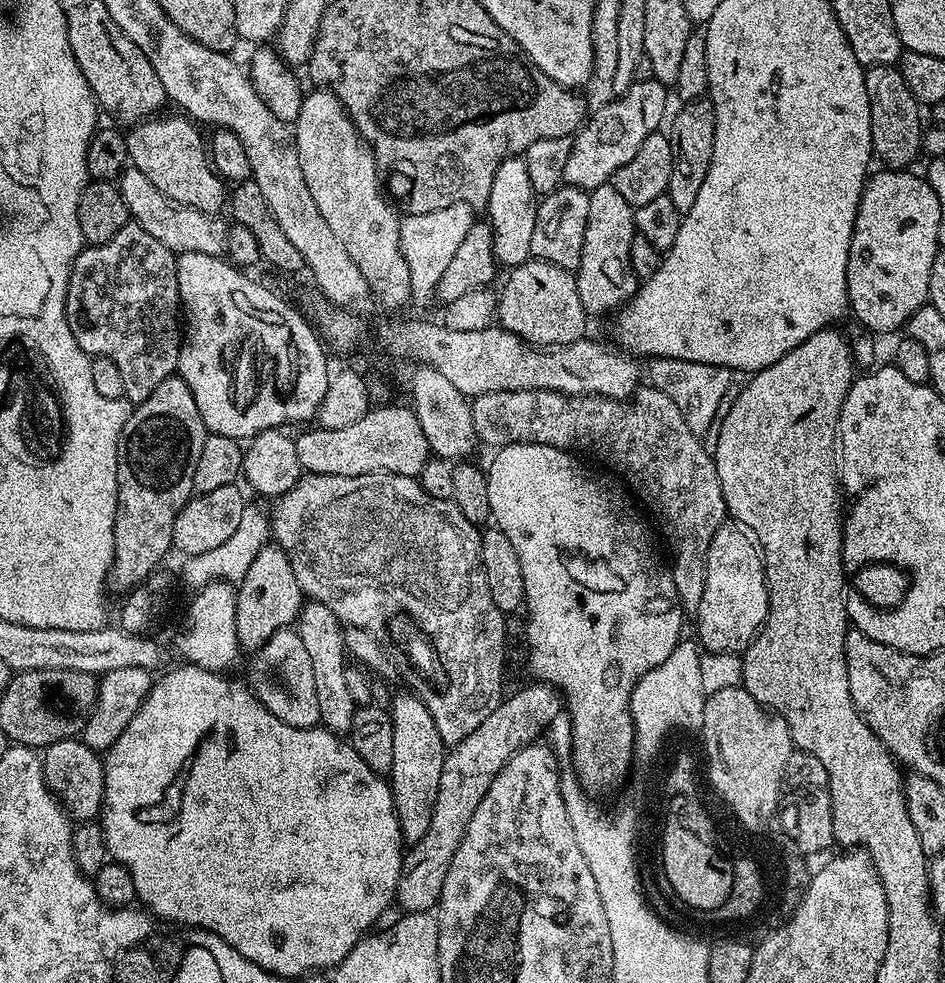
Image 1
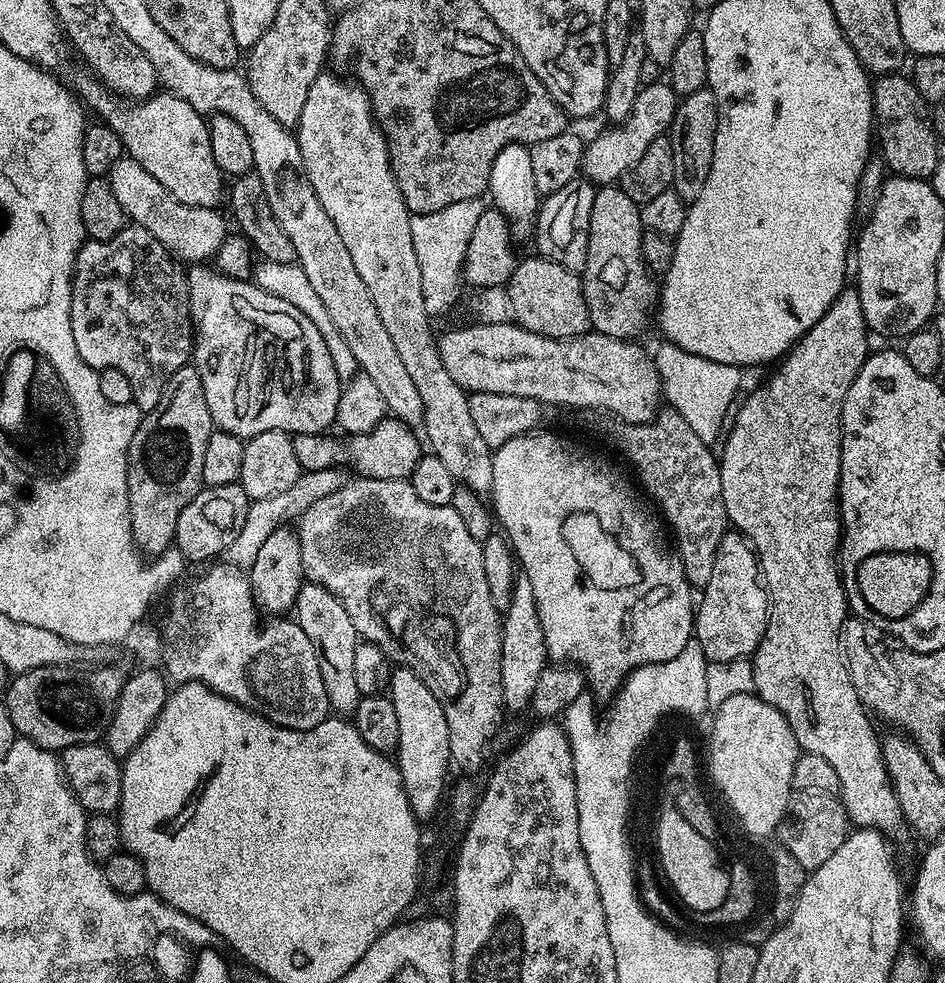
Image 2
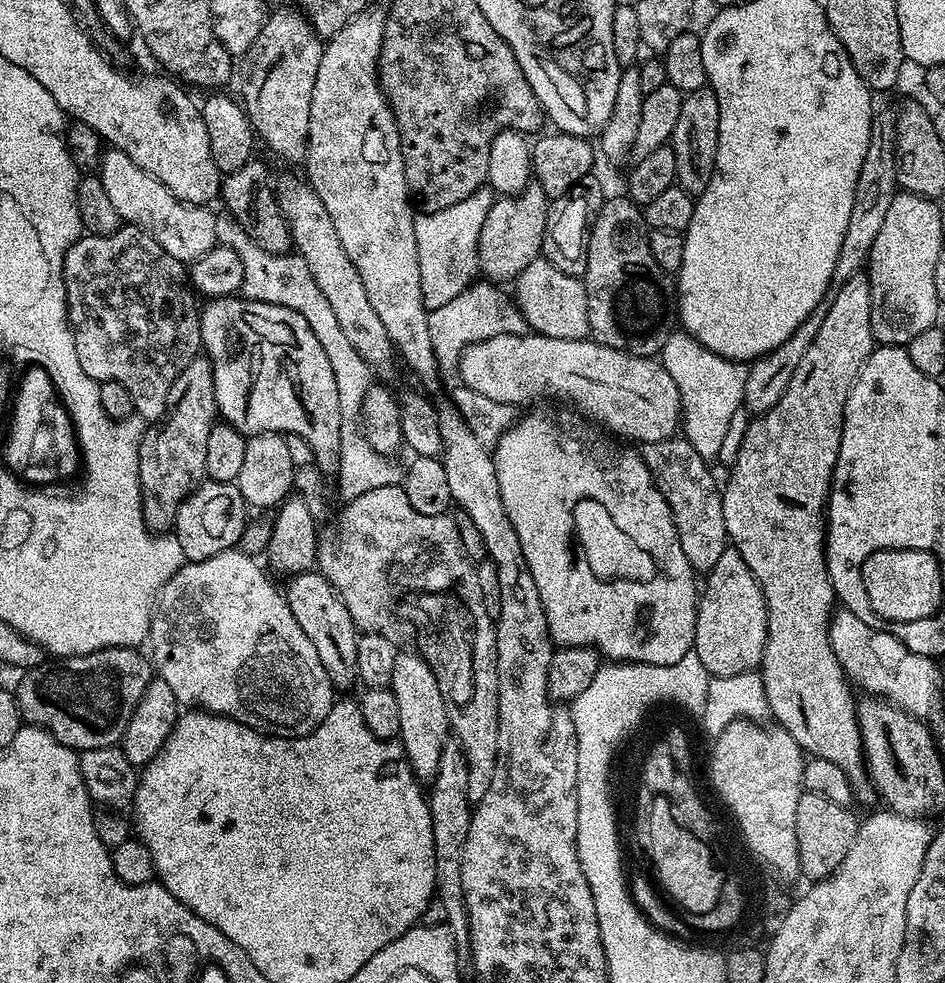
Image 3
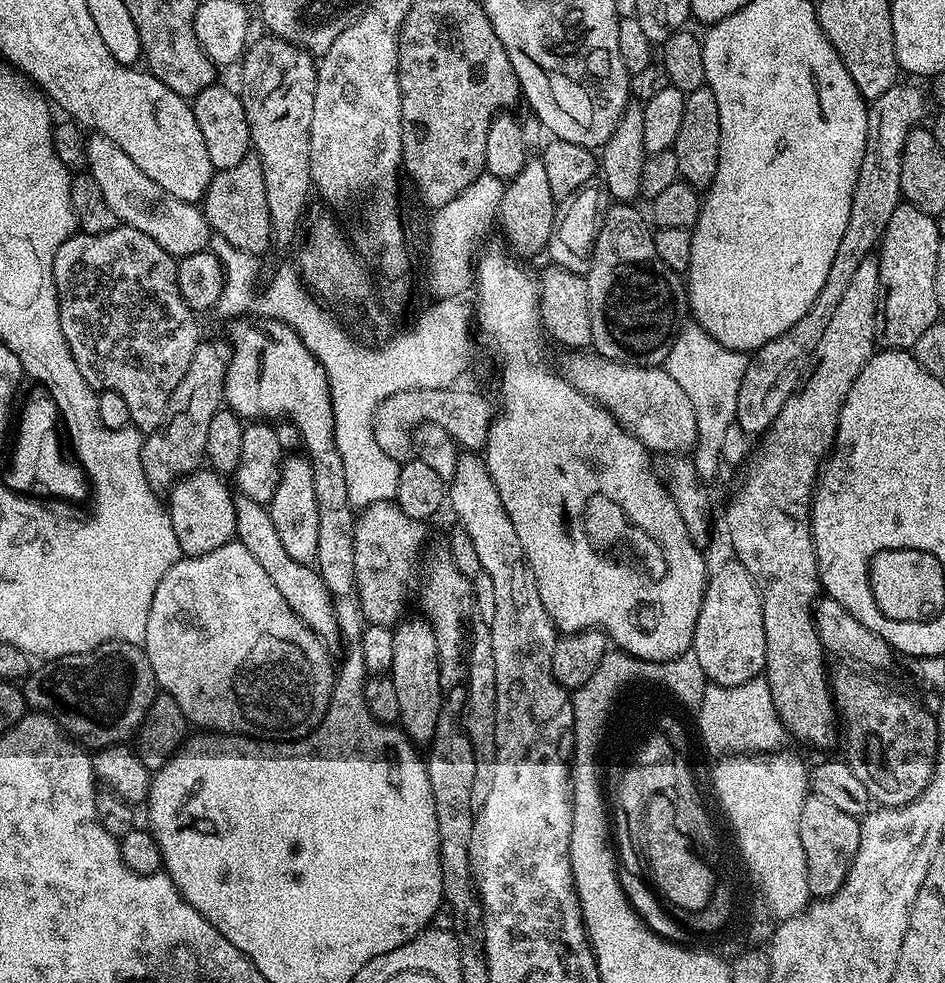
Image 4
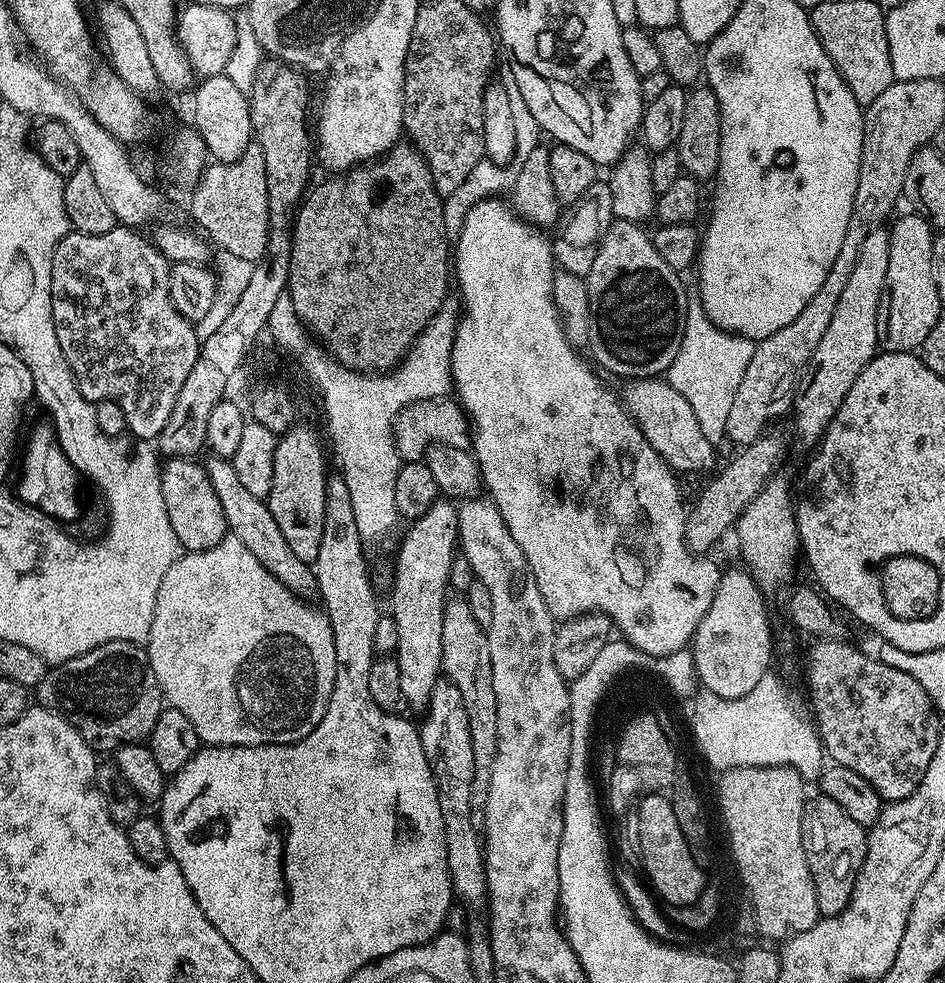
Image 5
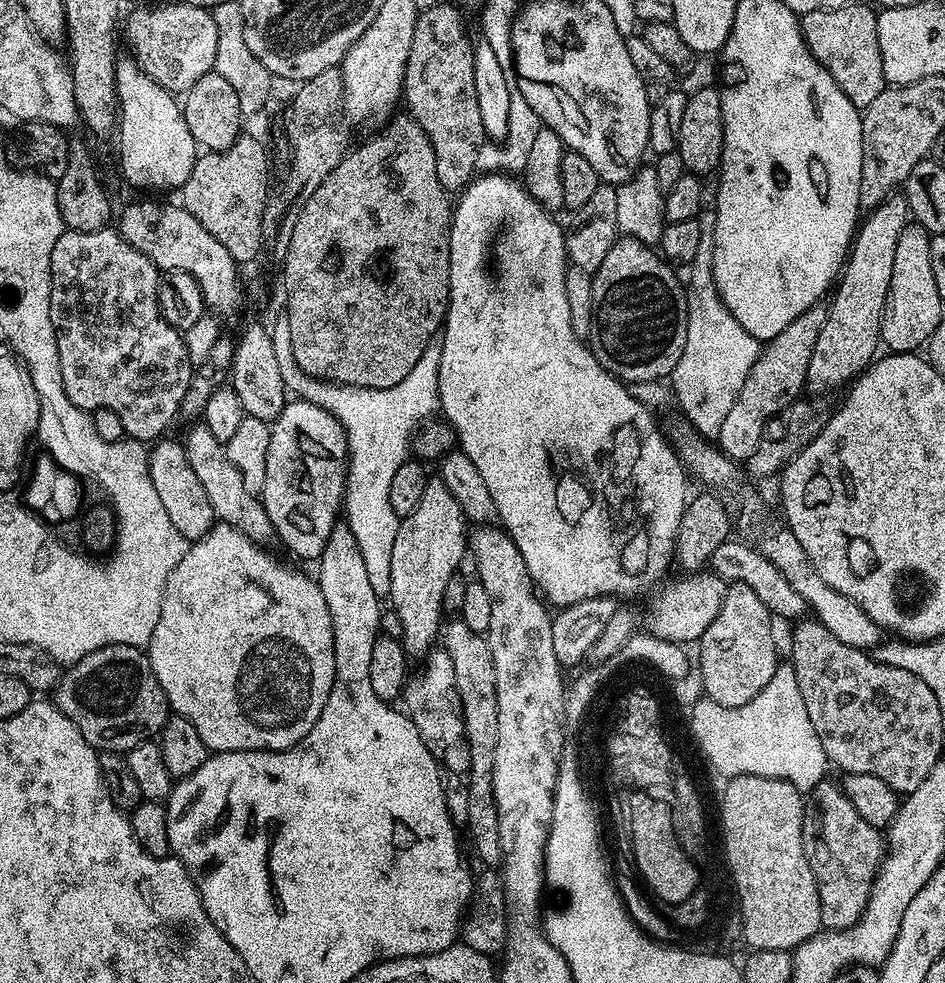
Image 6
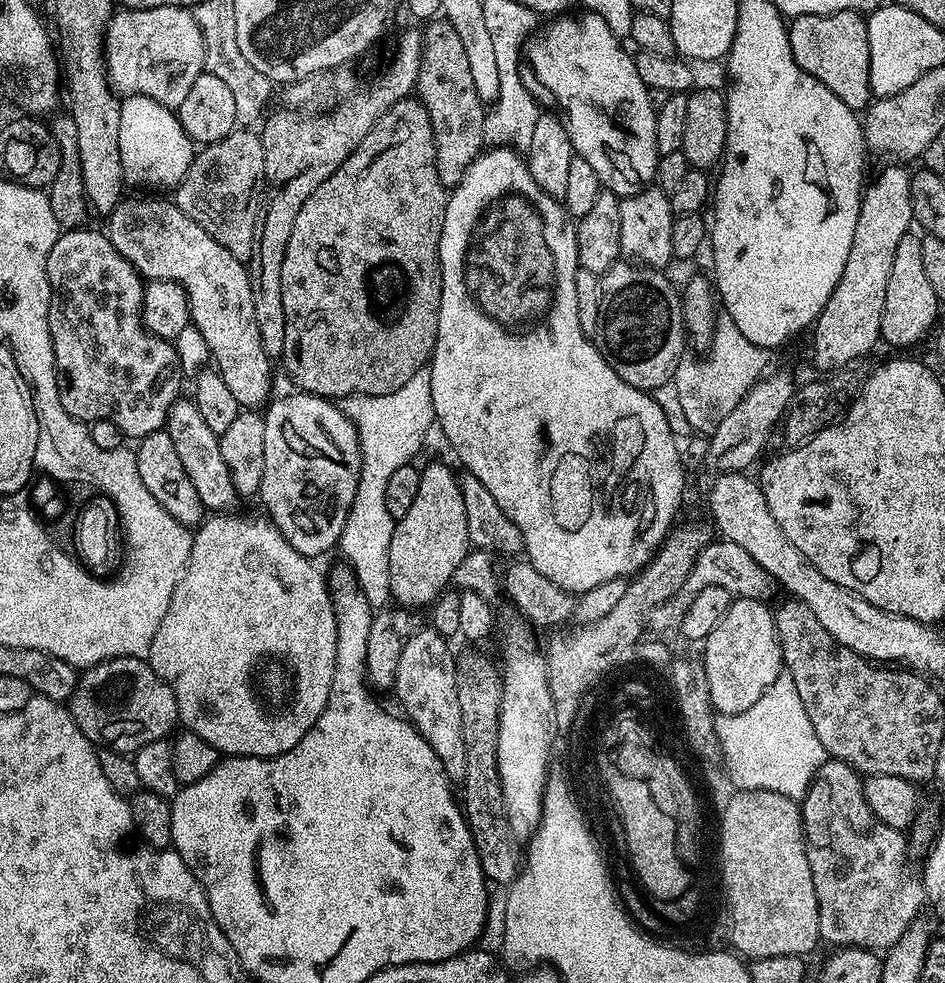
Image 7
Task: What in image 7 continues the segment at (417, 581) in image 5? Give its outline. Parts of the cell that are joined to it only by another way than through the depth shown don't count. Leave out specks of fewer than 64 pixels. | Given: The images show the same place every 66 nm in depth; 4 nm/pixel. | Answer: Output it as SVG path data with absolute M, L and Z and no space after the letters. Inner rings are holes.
M428 464L420 468L418 494L410 510L401 520L397 520L396 529L390 538L390 590L391 599L397 600L404 610L427 609L432 601L452 584L454 570L466 558L470 551L468 527L466 526L466 505L462 503L462 490L457 473L452 473L444 464Z

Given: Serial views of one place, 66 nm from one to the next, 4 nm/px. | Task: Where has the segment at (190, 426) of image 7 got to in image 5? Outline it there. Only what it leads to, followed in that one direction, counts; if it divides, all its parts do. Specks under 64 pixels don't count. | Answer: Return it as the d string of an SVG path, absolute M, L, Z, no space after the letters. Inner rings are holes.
M209 455L206 460L210 486L214 486L214 494L218 494L218 502L222 502L222 514L226 514L226 526L282 586L286 586L296 596L308 598L316 592L316 573L313 565L307 560L298 558L294 550L290 550L290 545L286 543L286 538L282 530L278 530L278 522L274 522L274 514L270 514L267 503L261 497L250 494L246 486L242 486L242 481L238 479L238 474L234 470L231 459Z

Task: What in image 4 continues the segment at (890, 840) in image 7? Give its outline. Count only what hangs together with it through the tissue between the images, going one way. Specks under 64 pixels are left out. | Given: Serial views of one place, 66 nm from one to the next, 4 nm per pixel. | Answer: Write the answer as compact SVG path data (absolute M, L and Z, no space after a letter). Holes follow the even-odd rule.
M808 795L802 806L802 818L798 822L802 834L802 854L806 854L808 891L813 897L833 896L842 886L854 854L858 854L860 841L860 820L855 816L837 810L826 798Z

